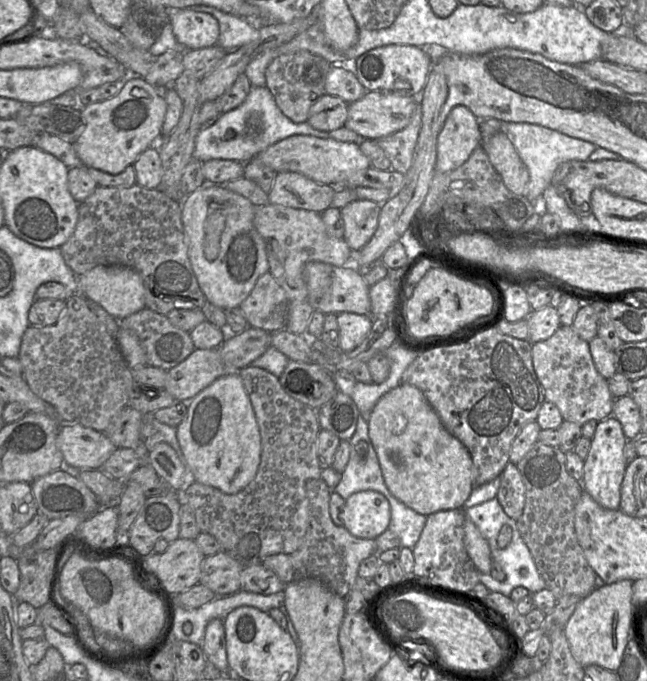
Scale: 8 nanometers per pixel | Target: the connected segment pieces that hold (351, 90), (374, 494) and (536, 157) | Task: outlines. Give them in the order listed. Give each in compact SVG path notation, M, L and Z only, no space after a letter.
M332 64L326 78L325 92L337 96L349 104L362 98L367 90L354 73L339 64Z
M377 491L356 492L345 500L340 518L343 527L354 537L375 540L388 529L390 503Z
M503 123L503 132L510 138L521 160L529 172L529 184L526 190L526 198L534 208L535 200L541 196L544 190L551 184L556 169L564 162L588 160L590 154L597 146L582 139L567 136L558 131L529 123Z

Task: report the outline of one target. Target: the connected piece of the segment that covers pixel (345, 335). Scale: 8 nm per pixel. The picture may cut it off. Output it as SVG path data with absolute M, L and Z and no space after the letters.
M343 312L337 314L339 327L338 350L350 352L359 346L371 330L373 318L371 315L358 315Z

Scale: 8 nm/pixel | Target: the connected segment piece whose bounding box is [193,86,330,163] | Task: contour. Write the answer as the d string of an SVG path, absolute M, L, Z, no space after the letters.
M252 86L241 105L231 111L221 113L213 125L199 131L195 138L193 158L201 162L224 159L246 163L256 157L259 152L292 135L330 138L329 132L316 130L307 122L292 122L279 109L272 93L266 86Z

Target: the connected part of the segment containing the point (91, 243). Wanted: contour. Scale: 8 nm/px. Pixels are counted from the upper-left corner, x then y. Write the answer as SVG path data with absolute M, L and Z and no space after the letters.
M138 184L131 187L103 187L97 186L94 192L78 205L78 222L71 237L60 246L65 263L77 275L91 270L92 268L103 266L124 266L134 269L142 278L145 289L146 307L163 315L167 315L173 309L201 309L206 302L206 298L199 287L196 276L193 272L189 257L187 237L182 224L182 202L177 202L169 198L161 189L147 189Z

